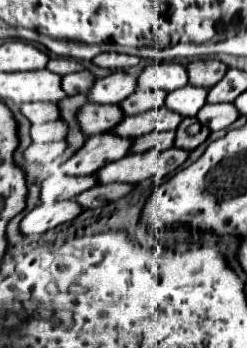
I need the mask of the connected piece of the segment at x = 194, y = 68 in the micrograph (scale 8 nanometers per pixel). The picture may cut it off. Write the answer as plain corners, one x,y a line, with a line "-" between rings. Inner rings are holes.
215,58
193,60
191,64
187,64
189,84
203,86
203,88
213,88
225,76
227,70
229,70
227,64
223,64
221,60
215,60

